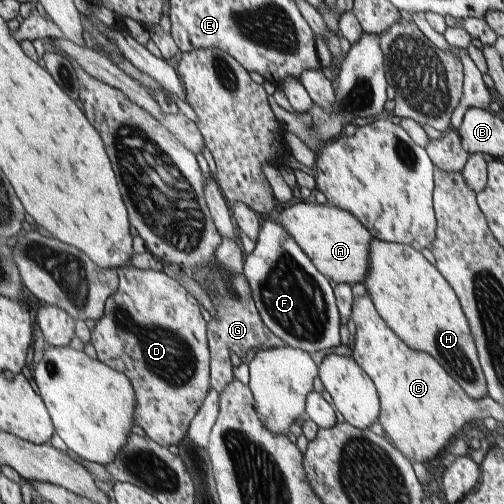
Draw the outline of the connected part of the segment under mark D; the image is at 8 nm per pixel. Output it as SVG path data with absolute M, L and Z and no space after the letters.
M122 267L118 270L119 290L107 301L106 312L101 320L96 321L96 327L91 331L91 344L96 349L98 359L109 368L123 373L135 388L135 425L140 426L146 433L146 437L156 442L159 446L169 447L178 445L190 431L192 420L198 415L200 408L206 402L208 392L211 391L211 354L208 354L208 342L206 340L206 322L202 318L200 306L194 296L188 296L186 288L180 286L176 280L167 276L164 272L155 272L152 270L139 270L135 267Z

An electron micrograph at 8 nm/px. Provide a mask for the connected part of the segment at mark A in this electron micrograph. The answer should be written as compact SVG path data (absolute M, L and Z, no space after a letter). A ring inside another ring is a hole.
M296 199L280 214L279 224L295 240L324 277L334 283L363 283L367 277L371 233L351 213L320 205L312 200Z

